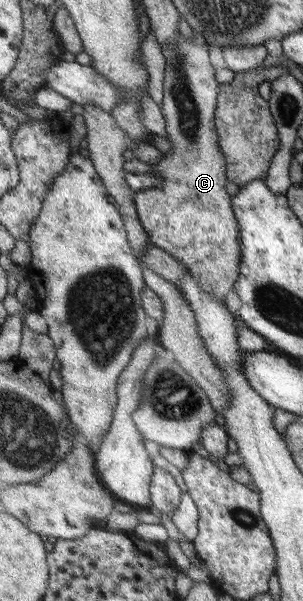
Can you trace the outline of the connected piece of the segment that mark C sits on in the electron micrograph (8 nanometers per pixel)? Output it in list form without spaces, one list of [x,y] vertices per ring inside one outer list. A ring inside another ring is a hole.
[[[178,33],[176,41],[164,45],[163,55],[166,58],[164,71],[164,94],[161,112],[165,118],[166,138],[173,144],[168,152],[162,152],[162,158],[152,162],[156,169],[152,175],[158,177],[158,186],[134,193],[137,214],[144,226],[150,242],[168,251],[176,257],[195,276],[211,296],[226,302],[228,292],[234,290],[234,283],[241,278],[242,240],[241,222],[238,221],[234,208],[230,206],[230,196],[226,192],[226,158],[221,151],[220,137],[216,127],[216,110],[220,84],[210,64],[208,46],[204,36],[194,34],[192,42]],[[194,52],[206,52],[206,64],[210,64],[210,76],[194,66]]]

